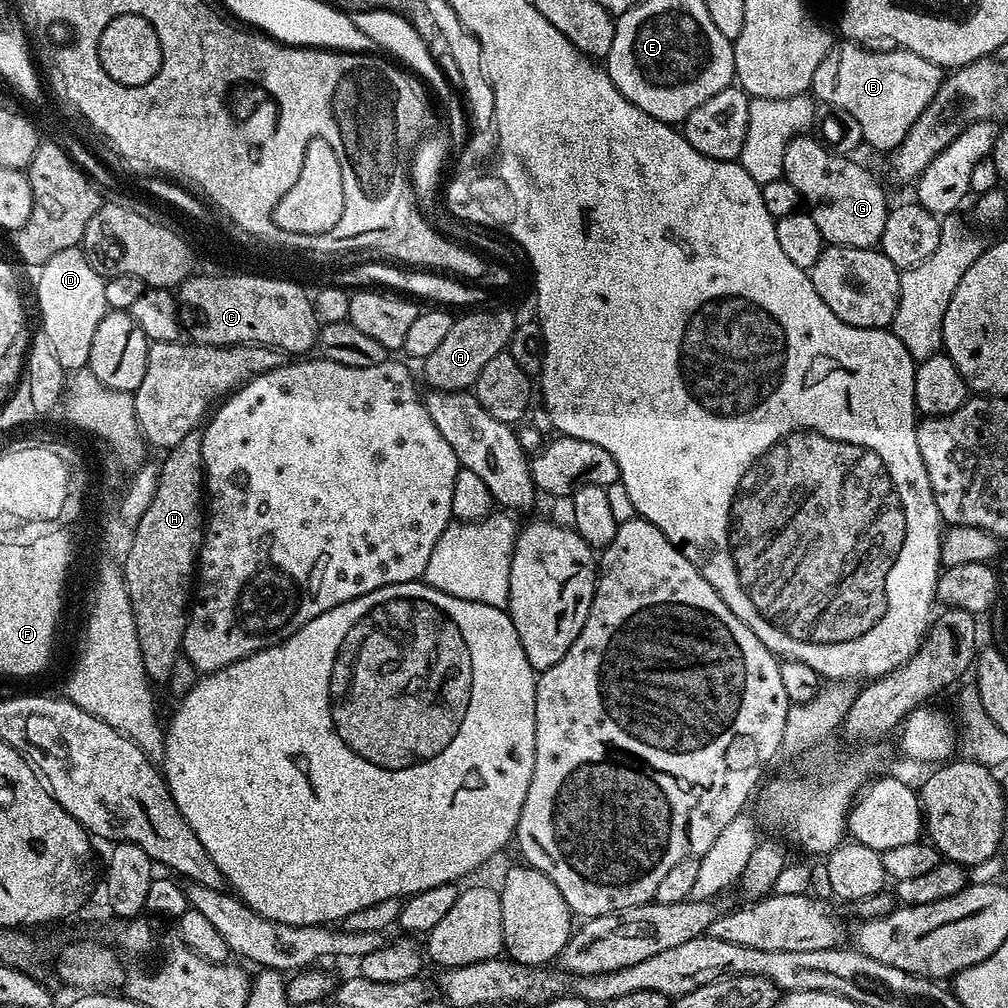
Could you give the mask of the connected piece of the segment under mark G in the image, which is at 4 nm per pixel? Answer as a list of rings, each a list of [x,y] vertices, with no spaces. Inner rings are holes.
[[[810,135],[795,136],[786,146],[783,179],[798,190],[803,207],[814,218],[825,245],[876,248],[890,207],[883,186],[856,158],[838,156],[815,135]]]

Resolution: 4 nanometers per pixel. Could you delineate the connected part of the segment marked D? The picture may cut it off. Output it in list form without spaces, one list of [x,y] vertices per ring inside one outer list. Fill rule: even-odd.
[[[83,247],[67,248],[54,258],[50,258],[45,264],[39,265],[40,277],[36,280],[36,304],[40,307],[39,327],[50,338],[54,348],[54,354],[64,367],[65,373],[75,374],[87,369],[90,358],[90,341],[94,338],[94,330],[98,330],[98,322],[110,311],[106,302],[105,277],[99,268],[95,268],[92,261],[88,259]]]

